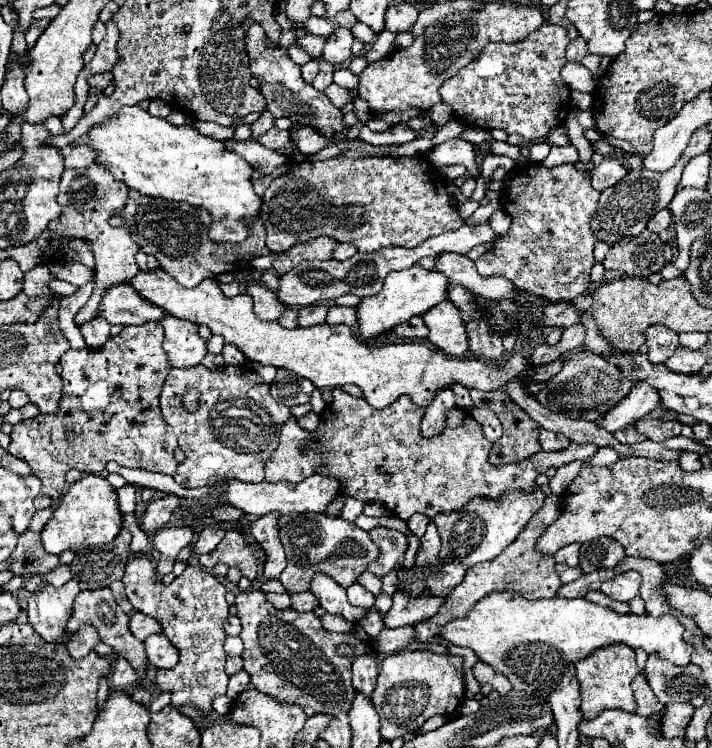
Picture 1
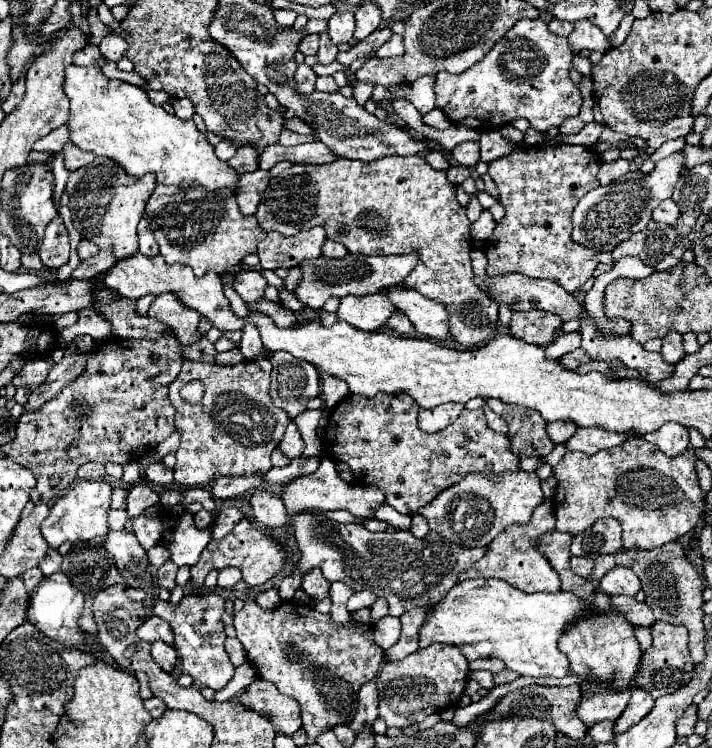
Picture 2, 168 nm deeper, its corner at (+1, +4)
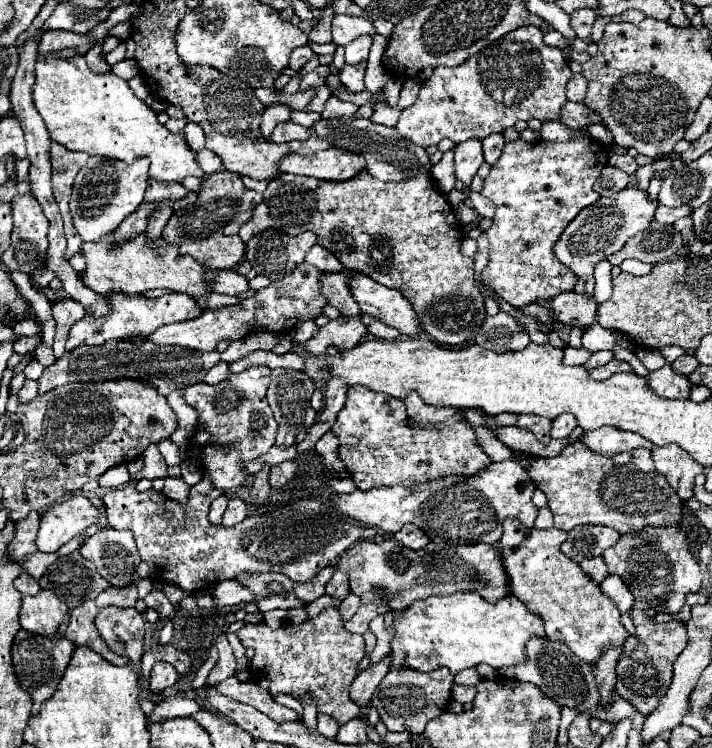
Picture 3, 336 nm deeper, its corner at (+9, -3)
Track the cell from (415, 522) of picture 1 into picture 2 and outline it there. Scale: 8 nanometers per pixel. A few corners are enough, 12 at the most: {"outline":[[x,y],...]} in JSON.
{"outline":[[420,514],[412,516],[410,532],[416,538],[424,538],[428,534],[426,518]]}

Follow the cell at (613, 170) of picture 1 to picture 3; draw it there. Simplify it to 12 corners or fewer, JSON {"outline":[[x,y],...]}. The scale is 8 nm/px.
{"outline":[[606,165],[594,191],[602,197],[626,189],[630,175]]}

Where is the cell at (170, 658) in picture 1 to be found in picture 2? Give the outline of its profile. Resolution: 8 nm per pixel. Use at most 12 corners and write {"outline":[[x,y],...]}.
{"outline":[[154,642],[150,654],[164,672],[174,670],[178,654],[166,642]]}

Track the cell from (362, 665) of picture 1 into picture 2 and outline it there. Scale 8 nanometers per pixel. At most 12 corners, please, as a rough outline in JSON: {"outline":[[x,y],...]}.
{"outline":[[376,682],[358,692],[358,712],[350,728],[358,732],[378,718]]}

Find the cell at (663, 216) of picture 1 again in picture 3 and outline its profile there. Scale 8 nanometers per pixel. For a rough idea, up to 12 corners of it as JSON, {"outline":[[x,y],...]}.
{"outline":[[658,205],[656,221],[674,223],[686,217],[692,209]]}

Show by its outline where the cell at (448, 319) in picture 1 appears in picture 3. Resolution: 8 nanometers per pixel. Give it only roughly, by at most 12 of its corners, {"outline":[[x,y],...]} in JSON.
{"outline":[[362,273],[348,287],[362,313],[396,327],[402,335],[422,331],[398,291]]}

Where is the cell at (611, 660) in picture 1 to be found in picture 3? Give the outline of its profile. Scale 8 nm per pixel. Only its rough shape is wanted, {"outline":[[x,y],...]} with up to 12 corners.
{"outline":[[506,519],[512,591],[586,663],[628,633],[560,551],[556,527]]}

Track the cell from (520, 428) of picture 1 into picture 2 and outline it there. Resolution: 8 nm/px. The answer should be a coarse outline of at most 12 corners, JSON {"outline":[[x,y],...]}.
{"outline":[[484,400],[506,420],[510,452],[544,458],[554,450],[538,410]]}

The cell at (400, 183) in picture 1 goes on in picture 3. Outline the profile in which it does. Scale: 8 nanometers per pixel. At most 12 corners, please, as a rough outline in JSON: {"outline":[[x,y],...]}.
{"outline":[[422,171],[284,173],[238,235],[316,233],[462,347],[486,319],[474,259]]}

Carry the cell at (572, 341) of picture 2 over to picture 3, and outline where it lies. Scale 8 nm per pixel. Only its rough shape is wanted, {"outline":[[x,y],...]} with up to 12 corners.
{"outline":[[564,349],[566,365],[584,365],[590,359],[588,349]]}

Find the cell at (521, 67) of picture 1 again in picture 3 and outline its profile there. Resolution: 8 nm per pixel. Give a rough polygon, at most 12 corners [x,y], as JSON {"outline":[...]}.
{"outline":[[538,27],[436,67],[396,129],[420,147],[558,119],[572,71]]}

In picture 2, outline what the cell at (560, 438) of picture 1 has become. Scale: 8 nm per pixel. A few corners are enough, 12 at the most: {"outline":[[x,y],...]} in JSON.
{"outline":[[550,422],[548,436],[564,444],[574,432],[574,422]]}

